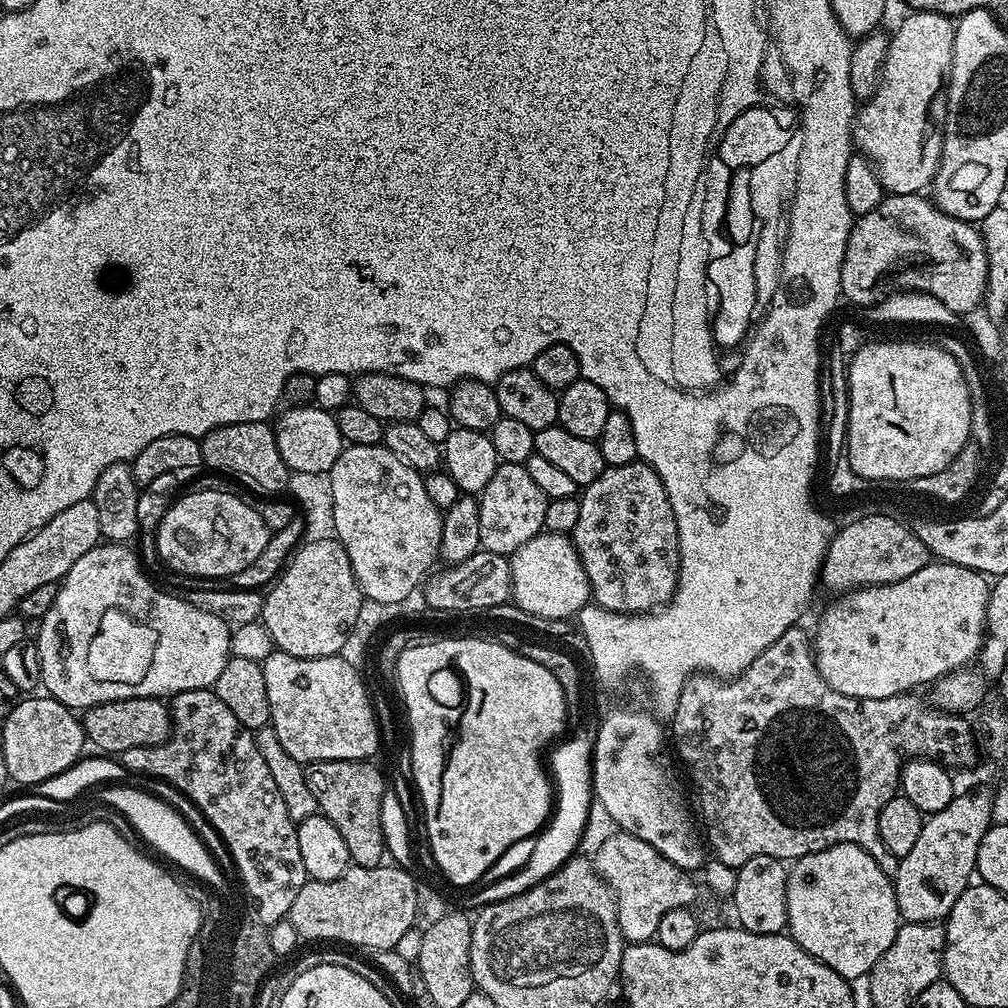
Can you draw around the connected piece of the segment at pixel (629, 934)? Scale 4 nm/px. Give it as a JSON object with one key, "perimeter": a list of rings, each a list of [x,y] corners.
{"perimeter":[[[613,831],[613,836],[608,836],[600,844],[600,849],[594,855],[596,872],[608,883],[608,889],[616,899],[616,913],[618,914],[618,926],[622,930],[625,941],[628,944],[646,944],[655,937],[658,930],[658,922],[662,922],[662,914],[671,908],[686,908],[695,905],[696,884],[691,880],[685,869],[674,866],[650,842],[642,842],[642,838],[634,838],[629,832]]]}

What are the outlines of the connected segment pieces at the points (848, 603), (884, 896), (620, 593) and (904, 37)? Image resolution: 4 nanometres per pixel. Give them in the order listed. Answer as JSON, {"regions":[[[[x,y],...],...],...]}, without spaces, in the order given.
{"regions":[[[[930,562],[918,574],[910,574],[910,578],[902,578],[898,582],[889,584],[870,584],[863,588],[853,588],[835,597],[836,600],[820,616],[816,624],[816,636],[814,632],[814,655],[816,657],[816,669],[822,674],[826,686],[838,690],[838,694],[846,694],[850,698],[890,698],[901,696],[904,692],[912,692],[919,684],[931,685],[942,676],[957,671],[965,666],[971,665],[980,655],[980,647],[984,644],[986,622],[986,610],[988,609],[988,593],[990,591],[989,581],[984,573],[976,571],[975,568],[958,566],[957,564],[946,564],[943,562]]],[[[856,844],[830,846],[795,861],[788,874],[786,914],[787,935],[796,940],[798,946],[802,946],[802,950],[806,950],[815,960],[821,960],[830,966],[830,970],[849,982],[856,982],[859,976],[860,979],[867,977],[878,958],[890,950],[890,942],[894,942],[902,923],[893,877],[887,876],[878,862],[874,862],[874,858]]],[[[637,458],[626,466],[605,467],[600,479],[586,485],[579,501],[578,526],[574,526],[570,537],[589,579],[591,599],[611,612],[635,614],[663,608],[680,583],[680,539],[662,478]]],[[[941,12],[907,13],[909,16],[891,33],[888,53],[884,59],[884,69],[880,72],[880,85],[870,100],[859,105],[856,119],[852,121],[852,139],[855,147],[872,161],[876,177],[885,193],[893,196],[920,194],[931,185],[936,171],[940,168],[940,155],[944,138],[941,129],[932,121],[932,103],[936,95],[946,88],[948,71],[952,69],[952,51],[956,25]]]]}

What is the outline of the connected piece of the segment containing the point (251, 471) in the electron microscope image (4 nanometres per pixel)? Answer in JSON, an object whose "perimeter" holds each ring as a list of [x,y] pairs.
{"perimeter":[[[238,422],[234,426],[218,426],[202,437],[200,445],[205,469],[213,468],[216,472],[233,472],[236,476],[245,476],[268,492],[283,493],[288,487],[290,469],[286,462],[282,462],[276,430],[271,423]]]}

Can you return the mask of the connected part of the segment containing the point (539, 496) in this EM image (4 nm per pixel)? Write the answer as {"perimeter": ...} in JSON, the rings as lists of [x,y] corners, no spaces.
{"perimeter":[[[501,463],[494,470],[494,478],[486,482],[483,492],[479,493],[480,509],[478,510],[478,534],[480,546],[484,552],[493,552],[499,556],[510,557],[524,543],[529,542],[536,535],[544,531],[544,519],[546,518],[546,506],[548,497],[544,496],[537,483],[530,478],[525,465]]]}

